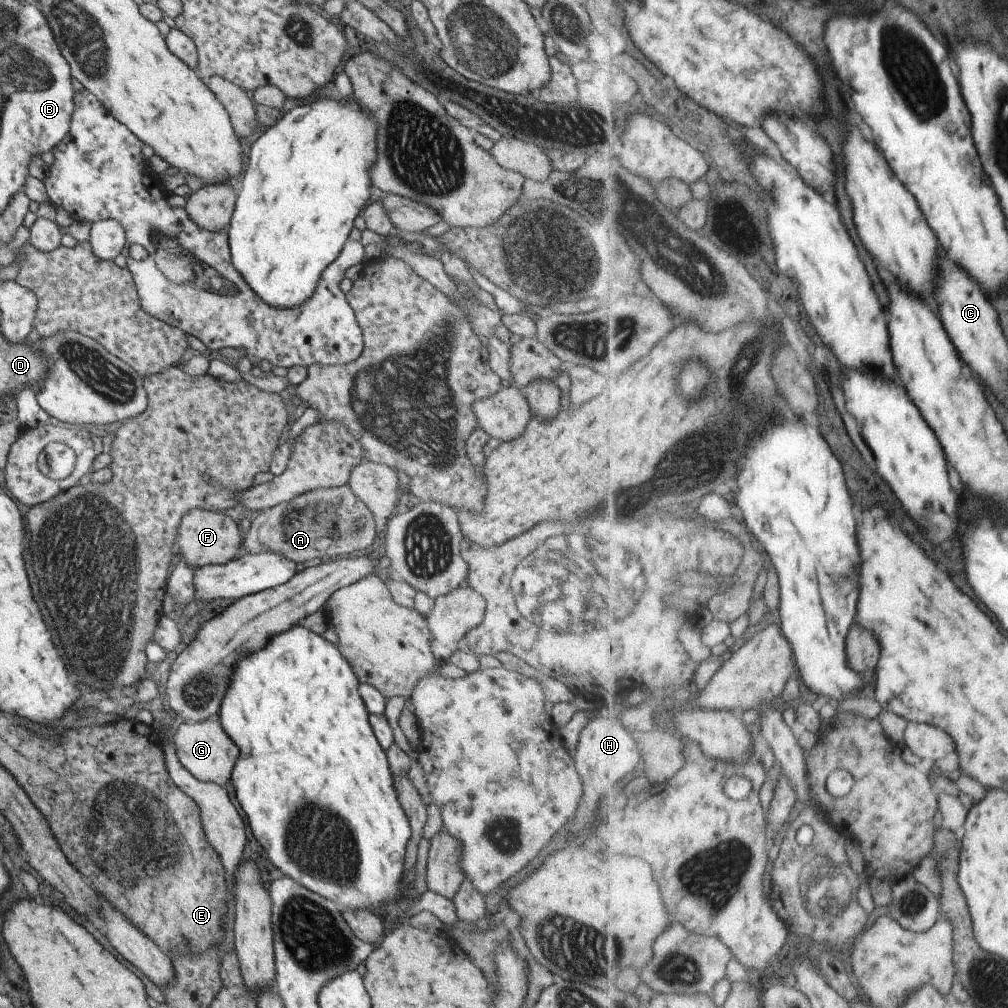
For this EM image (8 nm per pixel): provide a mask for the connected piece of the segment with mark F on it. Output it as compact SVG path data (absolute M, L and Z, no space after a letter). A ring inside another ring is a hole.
M193 509L182 516L174 539L174 544L180 548L180 560L185 561L193 570L209 564L222 565L239 557L242 554L241 543L238 525L231 517L219 511L203 509Z

